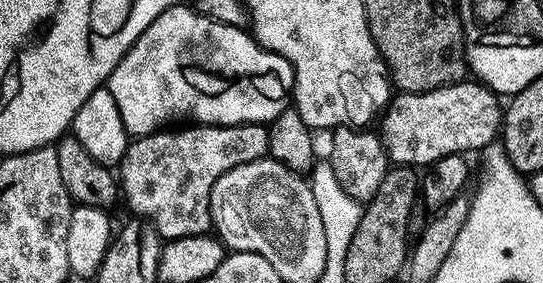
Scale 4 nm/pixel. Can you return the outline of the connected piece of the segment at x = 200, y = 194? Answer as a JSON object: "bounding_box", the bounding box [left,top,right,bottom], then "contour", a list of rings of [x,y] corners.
{"bounding_box":[118,125,270,242],"contour":[[[206,125],[184,127],[181,133],[161,131],[133,140],[118,167],[125,200],[137,218],[146,220],[165,242],[203,237],[213,232],[214,183],[246,163],[269,156],[270,135],[262,125]]]}

